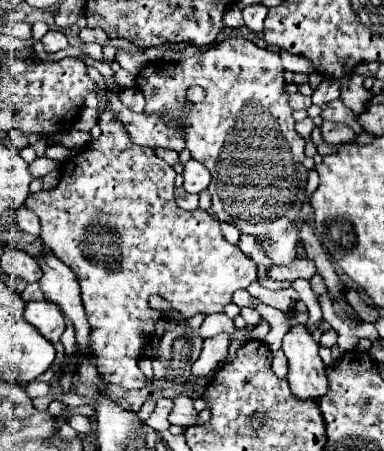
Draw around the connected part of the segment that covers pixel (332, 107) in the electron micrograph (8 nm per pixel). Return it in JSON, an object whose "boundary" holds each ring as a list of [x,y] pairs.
{"boundary":[[[332,100],[328,102],[324,108],[322,108],[322,118],[324,120],[332,120],[332,122],[342,122],[342,124],[348,124],[356,134],[360,134],[360,122],[358,122],[358,116],[346,108],[340,100]]]}

